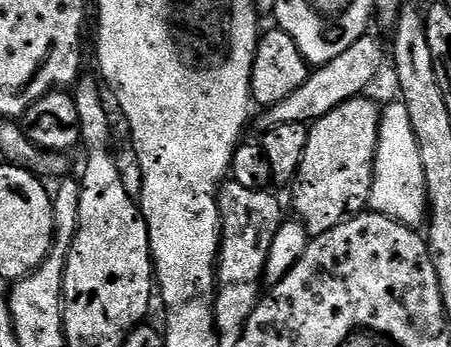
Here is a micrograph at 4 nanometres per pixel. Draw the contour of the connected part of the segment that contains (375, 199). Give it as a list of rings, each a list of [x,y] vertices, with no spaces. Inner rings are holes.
[[[401,101],[384,106],[379,118],[379,144],[375,154],[370,210],[389,217],[406,227],[422,228],[429,219],[425,165],[421,163],[421,149],[409,121],[409,109]]]

